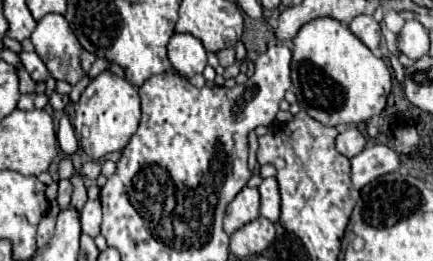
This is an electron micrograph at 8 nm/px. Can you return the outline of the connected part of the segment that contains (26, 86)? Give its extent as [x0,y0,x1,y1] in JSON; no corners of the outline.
[18,68,36,94]

